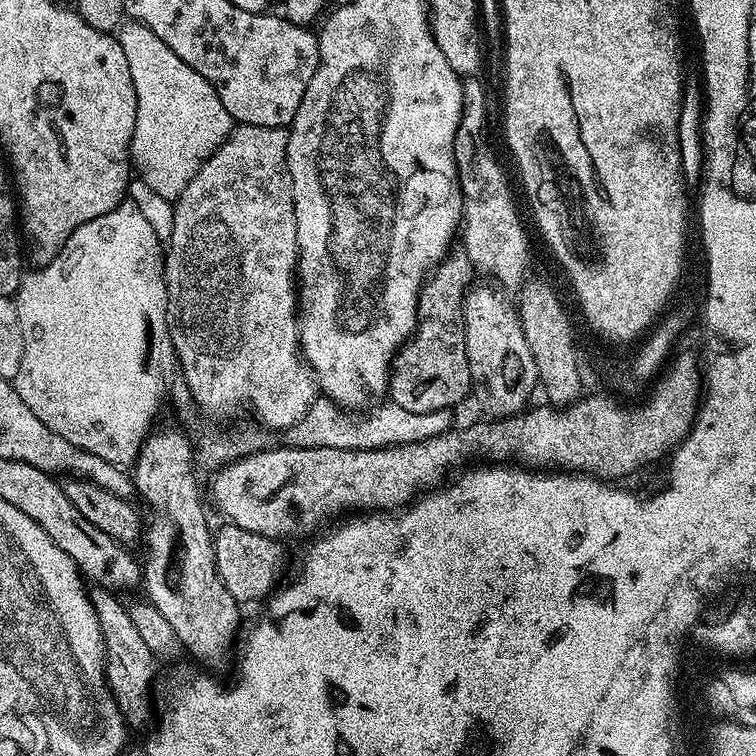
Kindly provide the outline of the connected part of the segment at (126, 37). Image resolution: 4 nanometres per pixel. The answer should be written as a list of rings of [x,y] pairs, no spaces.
[[[125,21],[117,31],[116,37],[122,46],[123,54],[126,55],[132,85],[135,88],[135,126],[129,152],[133,169],[150,190],[155,190],[157,195],[174,202],[181,196],[182,191],[186,190],[191,178],[194,178],[194,174],[205,161],[225,143],[234,127],[233,118],[222,105],[220,95],[212,84],[193,67],[186,65],[186,62],[170,50],[166,42],[162,42],[140,21]]]

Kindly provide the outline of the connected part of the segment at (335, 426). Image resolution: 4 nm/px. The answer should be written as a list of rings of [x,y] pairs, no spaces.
[[[327,398],[317,399],[303,419],[287,429],[287,443],[294,448],[318,448],[321,446],[347,446],[350,448],[393,448],[399,444],[422,442],[453,427],[453,413],[449,409],[430,410],[426,414],[414,414],[391,402],[380,402],[363,413],[364,420],[355,420],[355,415],[341,410]]]

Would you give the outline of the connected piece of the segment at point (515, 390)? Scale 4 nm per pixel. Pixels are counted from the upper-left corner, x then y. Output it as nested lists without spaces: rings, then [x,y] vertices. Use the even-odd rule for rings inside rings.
[[[479,286],[473,287],[469,291],[468,295],[464,297],[464,341],[466,342],[466,358],[470,362],[470,374],[472,375],[472,382],[475,391],[478,393],[480,391],[480,396],[484,399],[484,404],[493,413],[491,414],[496,418],[507,418],[510,416],[515,416],[517,414],[523,413],[525,411],[528,399],[532,396],[532,391],[537,391],[538,388],[538,377],[536,374],[536,363],[534,362],[534,354],[530,354],[530,346],[526,342],[526,334],[522,330],[520,325],[520,317],[517,311],[512,307],[508,306],[507,302],[499,296],[498,293],[494,292],[490,288],[479,288]]]

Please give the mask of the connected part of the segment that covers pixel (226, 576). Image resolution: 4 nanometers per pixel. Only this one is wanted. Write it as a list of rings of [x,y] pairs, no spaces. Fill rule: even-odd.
[[[225,523],[224,529],[214,536],[216,569],[230,594],[237,602],[264,600],[276,588],[284,572],[284,547],[279,540],[271,540],[262,534],[242,530],[242,526]]]

